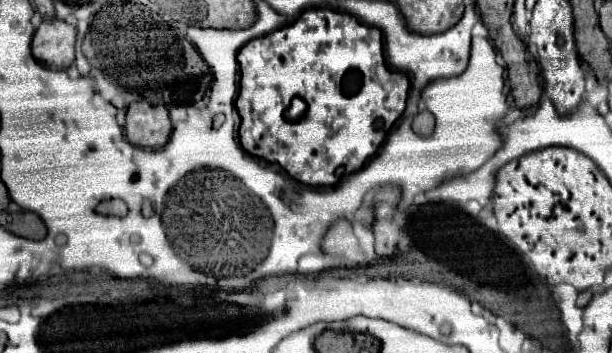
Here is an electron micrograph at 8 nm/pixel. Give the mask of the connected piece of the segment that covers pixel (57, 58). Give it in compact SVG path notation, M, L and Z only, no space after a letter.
M63 20L41 22L33 36L33 58L47 66L69 68L75 62L75 36L75 26Z

